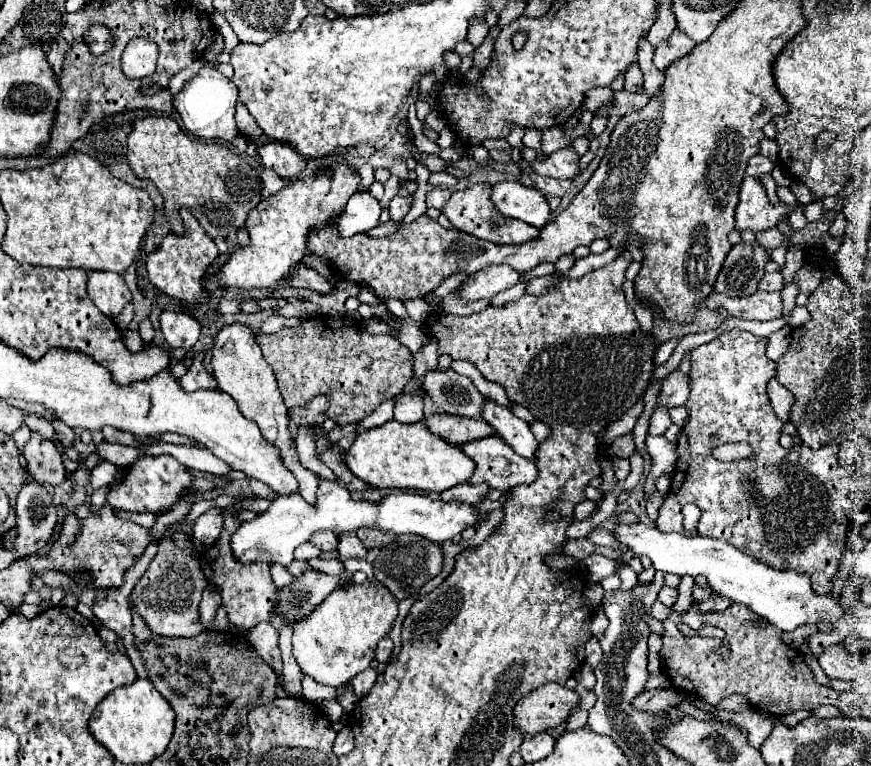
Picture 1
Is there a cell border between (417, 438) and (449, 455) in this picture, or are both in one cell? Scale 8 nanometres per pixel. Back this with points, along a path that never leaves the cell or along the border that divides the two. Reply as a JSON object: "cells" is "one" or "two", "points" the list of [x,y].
{"cells":"one","points":[[436,456]]}

